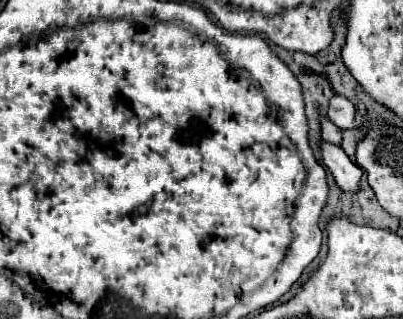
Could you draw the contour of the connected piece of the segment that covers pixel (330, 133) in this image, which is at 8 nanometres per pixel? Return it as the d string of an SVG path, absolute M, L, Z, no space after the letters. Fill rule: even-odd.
M322 119L322 121L320 121L320 129L322 129L322 139L324 139L324 141L340 145L340 141L342 141L342 131L340 131L340 127L334 127L334 123L330 123L330 119Z

